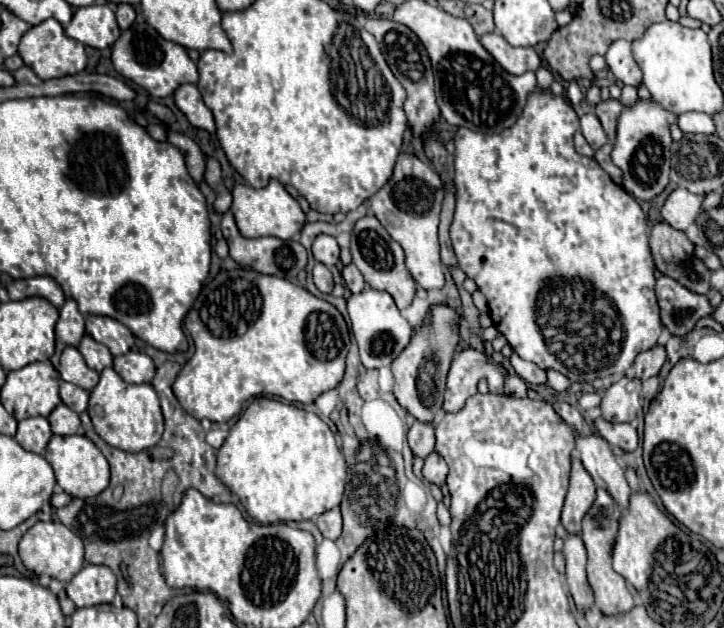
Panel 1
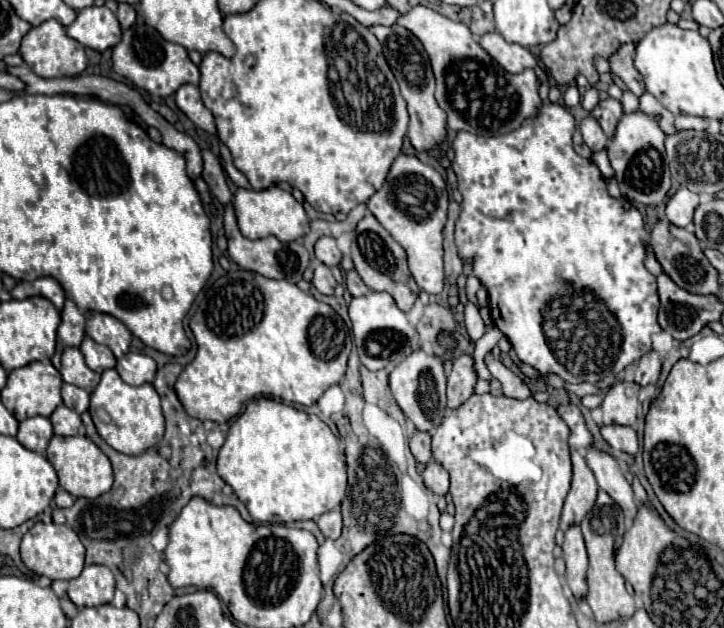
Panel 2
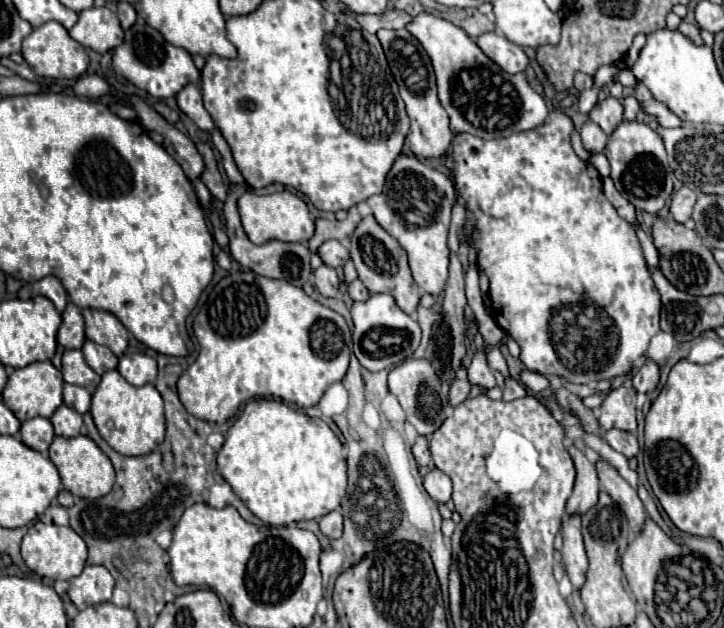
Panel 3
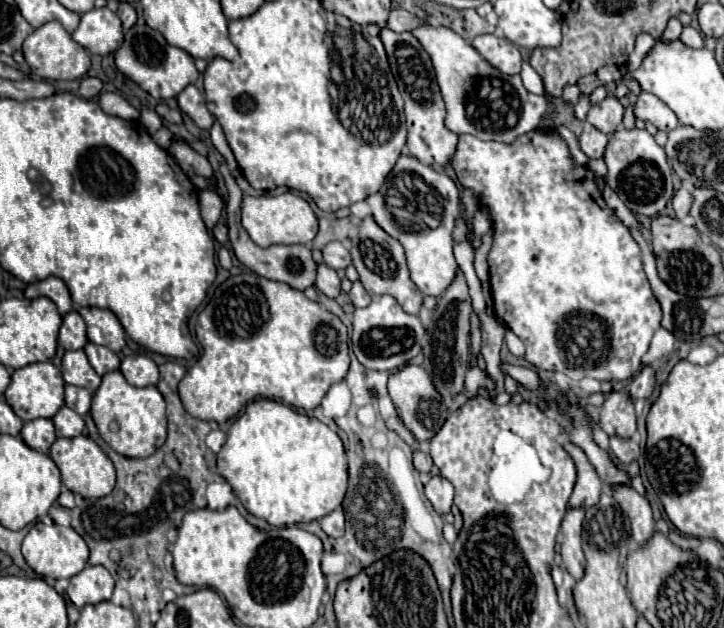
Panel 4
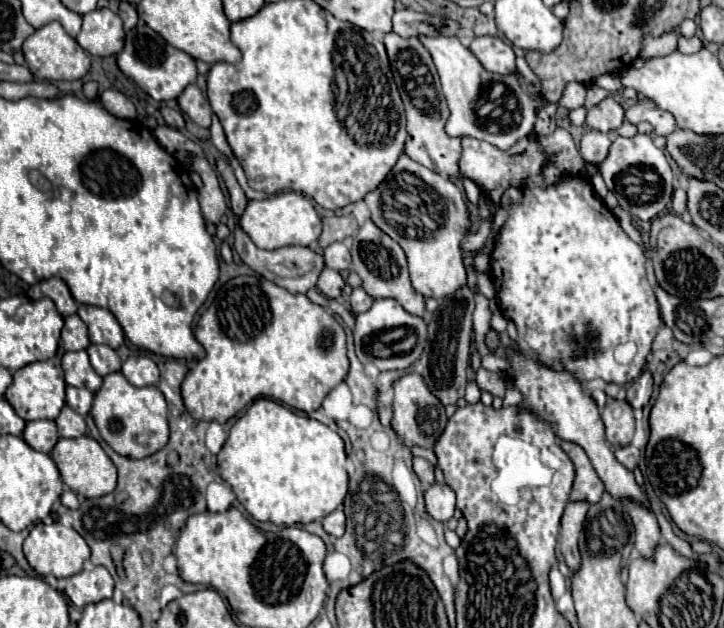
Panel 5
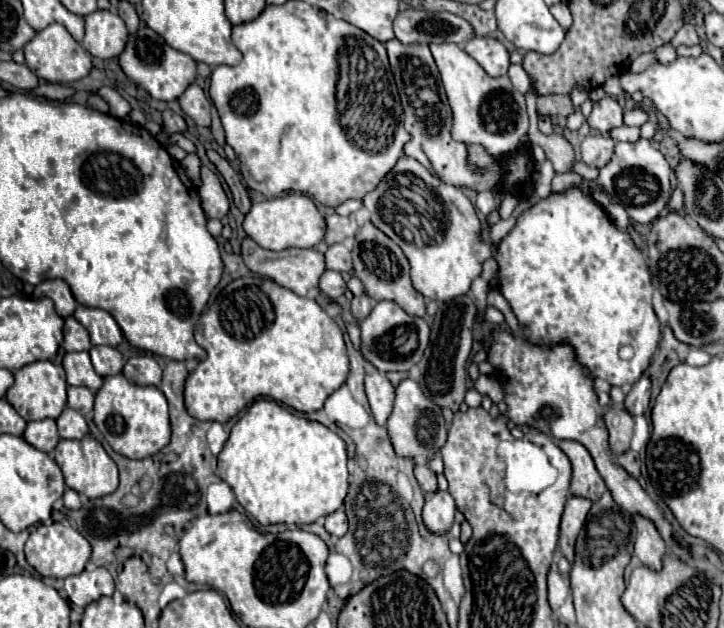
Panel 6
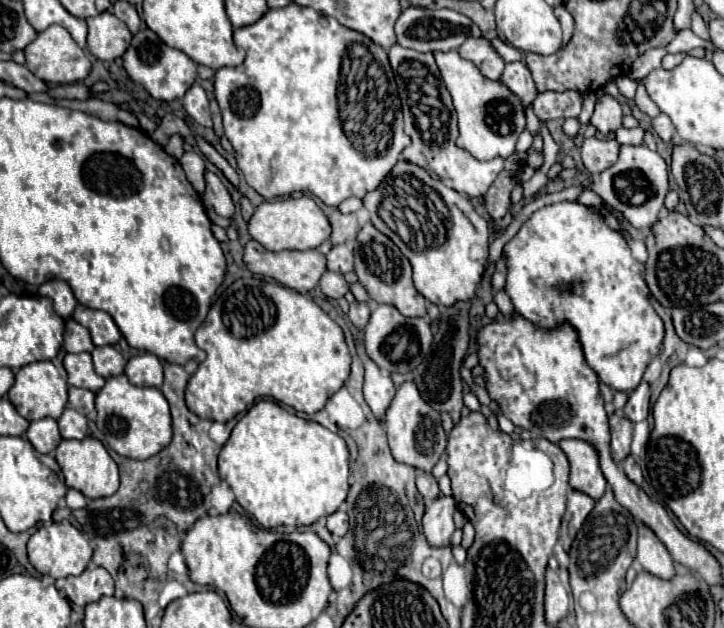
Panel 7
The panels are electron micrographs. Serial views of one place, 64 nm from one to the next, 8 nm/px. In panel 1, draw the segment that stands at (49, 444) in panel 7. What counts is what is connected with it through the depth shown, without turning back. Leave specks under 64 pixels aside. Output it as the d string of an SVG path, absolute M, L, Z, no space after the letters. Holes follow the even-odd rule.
M34 416L18 422L18 432L16 432L16 442L30 452L42 454L46 444L52 438L52 428L44 416Z

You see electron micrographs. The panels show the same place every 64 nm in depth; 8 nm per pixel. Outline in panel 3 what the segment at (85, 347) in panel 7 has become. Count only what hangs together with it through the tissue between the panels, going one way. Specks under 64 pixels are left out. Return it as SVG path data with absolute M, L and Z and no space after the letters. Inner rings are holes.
M72 302L62 312L62 326L58 330L58 342L64 348L82 348L82 344L86 342L84 318L80 314L80 308L74 306Z

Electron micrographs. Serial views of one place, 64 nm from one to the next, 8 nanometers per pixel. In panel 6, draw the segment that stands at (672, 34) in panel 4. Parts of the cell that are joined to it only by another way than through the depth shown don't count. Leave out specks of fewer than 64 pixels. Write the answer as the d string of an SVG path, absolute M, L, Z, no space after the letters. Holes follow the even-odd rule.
M664 44L664 46L656 48L654 52L662 64L672 64L672 60L676 60L676 50L672 48L672 44Z

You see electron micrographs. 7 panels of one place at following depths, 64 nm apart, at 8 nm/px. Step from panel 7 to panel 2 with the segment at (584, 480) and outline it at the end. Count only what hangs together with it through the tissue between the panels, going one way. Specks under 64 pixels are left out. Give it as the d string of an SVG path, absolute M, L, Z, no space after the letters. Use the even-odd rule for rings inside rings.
M572 448L572 466L574 466L574 478L572 478L572 488L568 492L568 498L564 502L564 512L562 512L562 528L570 524L578 524L588 510L596 502L596 492L598 484L594 478L594 472L588 468L586 458Z

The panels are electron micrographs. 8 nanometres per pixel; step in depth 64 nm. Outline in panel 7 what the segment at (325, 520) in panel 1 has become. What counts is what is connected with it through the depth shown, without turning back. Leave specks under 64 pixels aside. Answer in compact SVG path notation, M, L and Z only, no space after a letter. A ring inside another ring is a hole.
M338 510L328 516L326 528L332 532L334 538L342 538L348 532L348 514L344 510Z

